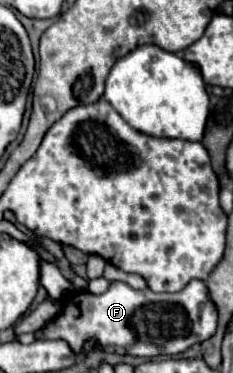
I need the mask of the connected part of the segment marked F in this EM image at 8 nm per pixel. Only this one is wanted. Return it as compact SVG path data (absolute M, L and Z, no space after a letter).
M191 280L181 292L175 294L155 294L149 288L135 290L123 282L111 282L105 294L93 296L89 292L79 292L65 302L63 312L49 322L45 328L37 330L37 338L49 340L67 340L75 352L81 352L83 342L87 338L95 338L105 350L119 352L119 354L133 354L133 356L157 356L157 354L181 354L195 342L203 342L213 336L217 328L217 310L213 302L207 298L207 286L201 280Z

